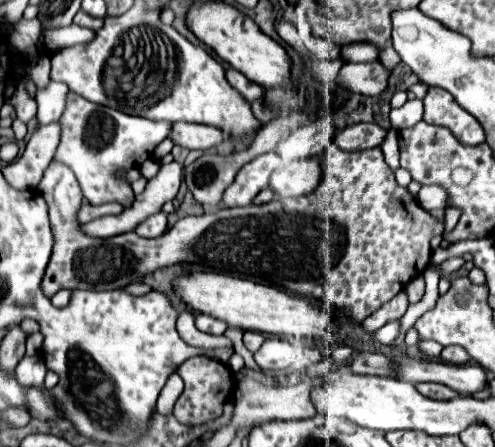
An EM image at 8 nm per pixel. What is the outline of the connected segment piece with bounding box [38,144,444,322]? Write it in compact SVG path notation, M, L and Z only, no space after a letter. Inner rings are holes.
M330 144L322 154L322 180L318 188L294 200L282 204L284 212L274 214L276 218L268 218L268 204L242 206L242 208L222 208L216 212L206 212L202 216L186 216L178 220L166 234L146 240L136 236L136 232L118 234L112 238L90 238L80 232L80 224L76 224L76 212L82 202L82 190L74 176L74 172L52 160L38 188L48 200L50 208L50 224L52 232L56 232L56 244L42 280L44 294L52 298L58 290L118 290L132 282L142 280L144 276L170 266L170 264L200 264L212 272L222 272L240 278L252 278L260 282L268 282L272 286L320 298L324 304L338 308L340 316L350 316L360 322L378 308L382 308L388 300L392 300L404 286L426 270L430 262L430 238L432 234L442 234L444 224L438 224L420 204L416 204L414 196L408 188L398 186L394 180L394 172L386 166L380 148L368 148L360 152L344 152ZM284 218L290 220L290 226L284 226Z

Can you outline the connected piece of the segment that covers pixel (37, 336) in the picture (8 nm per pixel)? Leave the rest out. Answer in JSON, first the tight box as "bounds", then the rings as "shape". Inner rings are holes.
{"bounds":[26,332,42,354],"shape":[[[34,332],[28,336],[28,342],[26,342],[26,354],[40,354],[42,350],[42,332]]]}

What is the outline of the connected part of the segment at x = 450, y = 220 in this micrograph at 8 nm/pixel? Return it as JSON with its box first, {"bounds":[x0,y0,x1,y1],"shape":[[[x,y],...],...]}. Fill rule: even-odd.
{"bounds":[443,208,461,236],"shape":[[[448,208],[445,210],[445,230],[443,236],[448,234],[455,228],[460,214],[461,212],[460,210],[458,210],[458,208]]]}

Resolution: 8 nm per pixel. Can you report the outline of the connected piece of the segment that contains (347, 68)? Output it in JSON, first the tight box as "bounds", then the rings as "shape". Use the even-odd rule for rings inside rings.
{"bounds":[338,62,388,97],"shape":[[[346,62],[340,70],[338,84],[348,88],[350,92],[360,92],[366,96],[376,97],[384,88],[388,80],[388,70],[376,62],[376,64],[352,64]]]}

